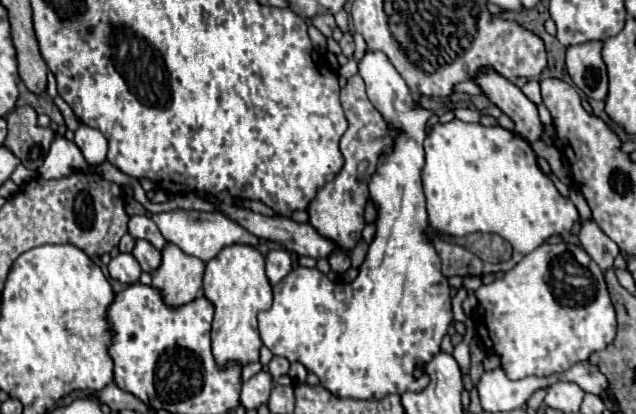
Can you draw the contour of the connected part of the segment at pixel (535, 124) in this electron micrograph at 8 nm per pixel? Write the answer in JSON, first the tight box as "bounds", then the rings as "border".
{"bounds":[476,69,544,143],"border":[[[492,69],[482,71],[476,83],[482,87],[484,95],[514,121],[516,135],[520,135],[528,143],[540,139],[544,125],[538,117],[538,109],[514,83],[500,77],[498,73],[492,73]]]}

